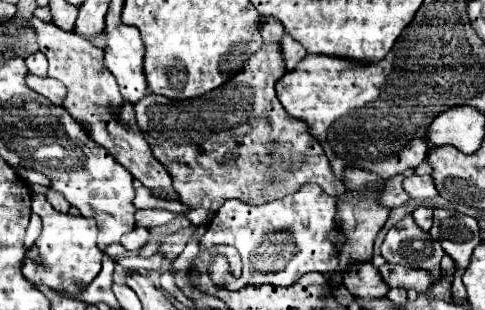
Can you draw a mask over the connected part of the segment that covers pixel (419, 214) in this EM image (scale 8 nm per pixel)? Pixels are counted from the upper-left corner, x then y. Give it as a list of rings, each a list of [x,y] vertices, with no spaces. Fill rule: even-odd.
[[[419,206],[419,208],[413,210],[413,218],[415,218],[417,226],[421,230],[425,230],[425,232],[431,228],[431,216],[433,216],[433,210],[431,208],[425,208],[425,206]]]

